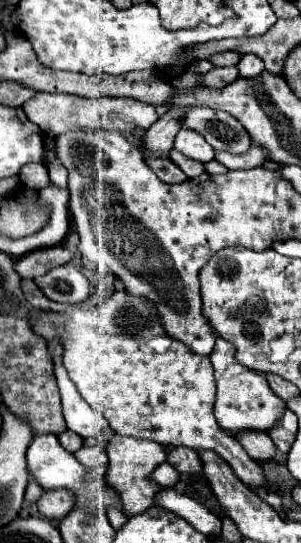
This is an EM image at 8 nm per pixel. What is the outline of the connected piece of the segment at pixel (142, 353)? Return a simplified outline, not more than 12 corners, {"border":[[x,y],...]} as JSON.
{"border":[[114,289],[64,311],[64,367],[124,437],[262,469],[214,417],[208,357]]}

